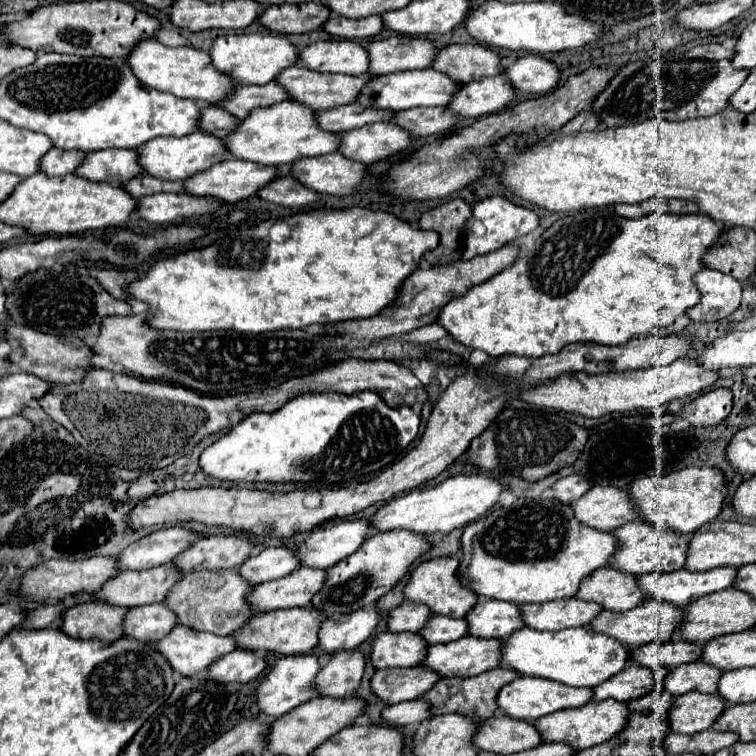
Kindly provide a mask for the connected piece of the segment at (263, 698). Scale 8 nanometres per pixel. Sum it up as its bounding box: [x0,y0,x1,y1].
[257,653,321,719]

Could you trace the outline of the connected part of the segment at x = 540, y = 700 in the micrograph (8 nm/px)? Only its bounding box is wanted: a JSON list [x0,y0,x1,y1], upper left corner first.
[497,677,593,721]

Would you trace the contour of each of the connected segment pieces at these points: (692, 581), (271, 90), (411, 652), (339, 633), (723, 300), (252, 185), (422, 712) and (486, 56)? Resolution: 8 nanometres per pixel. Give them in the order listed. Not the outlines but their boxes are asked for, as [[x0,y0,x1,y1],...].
[[639,567,737,607],[217,81,291,119],[371,631,429,669],[319,605,381,653],[687,269,743,321],[185,159,279,203],[383,699,431,729],[433,43,505,83]]

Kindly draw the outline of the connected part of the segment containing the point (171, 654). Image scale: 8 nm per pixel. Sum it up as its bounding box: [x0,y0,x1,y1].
[157,625,237,677]

